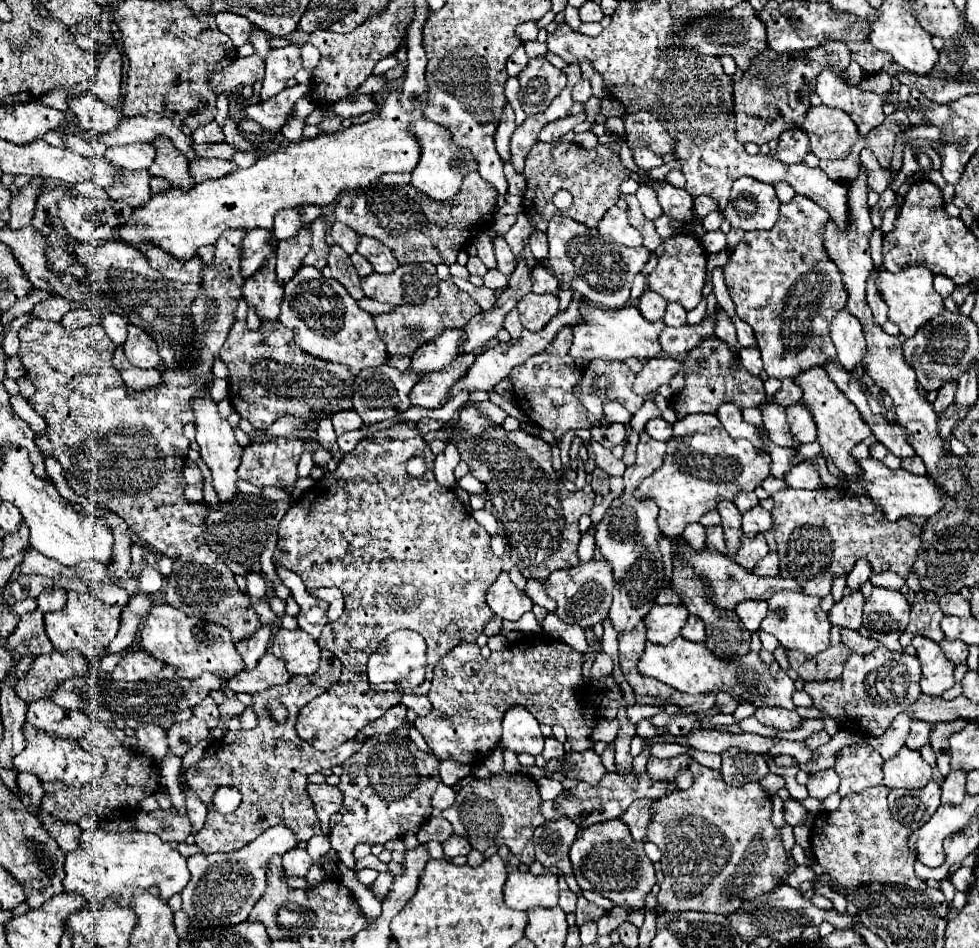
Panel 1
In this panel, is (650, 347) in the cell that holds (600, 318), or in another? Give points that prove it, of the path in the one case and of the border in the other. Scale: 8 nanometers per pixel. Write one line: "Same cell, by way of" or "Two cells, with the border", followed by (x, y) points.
Same cell, by way of (625, 336)

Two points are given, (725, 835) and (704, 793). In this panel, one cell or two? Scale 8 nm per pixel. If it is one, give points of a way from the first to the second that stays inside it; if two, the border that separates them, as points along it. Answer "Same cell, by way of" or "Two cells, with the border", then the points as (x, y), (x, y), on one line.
Same cell, by way of (732, 808)

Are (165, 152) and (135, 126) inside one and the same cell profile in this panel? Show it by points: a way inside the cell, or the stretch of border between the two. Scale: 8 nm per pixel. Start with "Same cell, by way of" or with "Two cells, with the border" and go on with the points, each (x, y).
Two cells, with the border (151, 142), (155, 140), (155, 138), (161, 136), (169, 137), (169, 140), (172, 140), (172, 143), (174, 143), (174, 145), (189, 160)

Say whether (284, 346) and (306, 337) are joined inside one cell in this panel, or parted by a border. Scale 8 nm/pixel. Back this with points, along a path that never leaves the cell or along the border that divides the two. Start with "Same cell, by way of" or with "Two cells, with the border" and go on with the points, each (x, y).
Two cells, with the border (279, 320), (285, 328), (293, 331), (295, 342), (306, 353), (312, 354), (314, 357), (320, 357), (321, 360), (347, 365), (349, 372), (355, 376)

